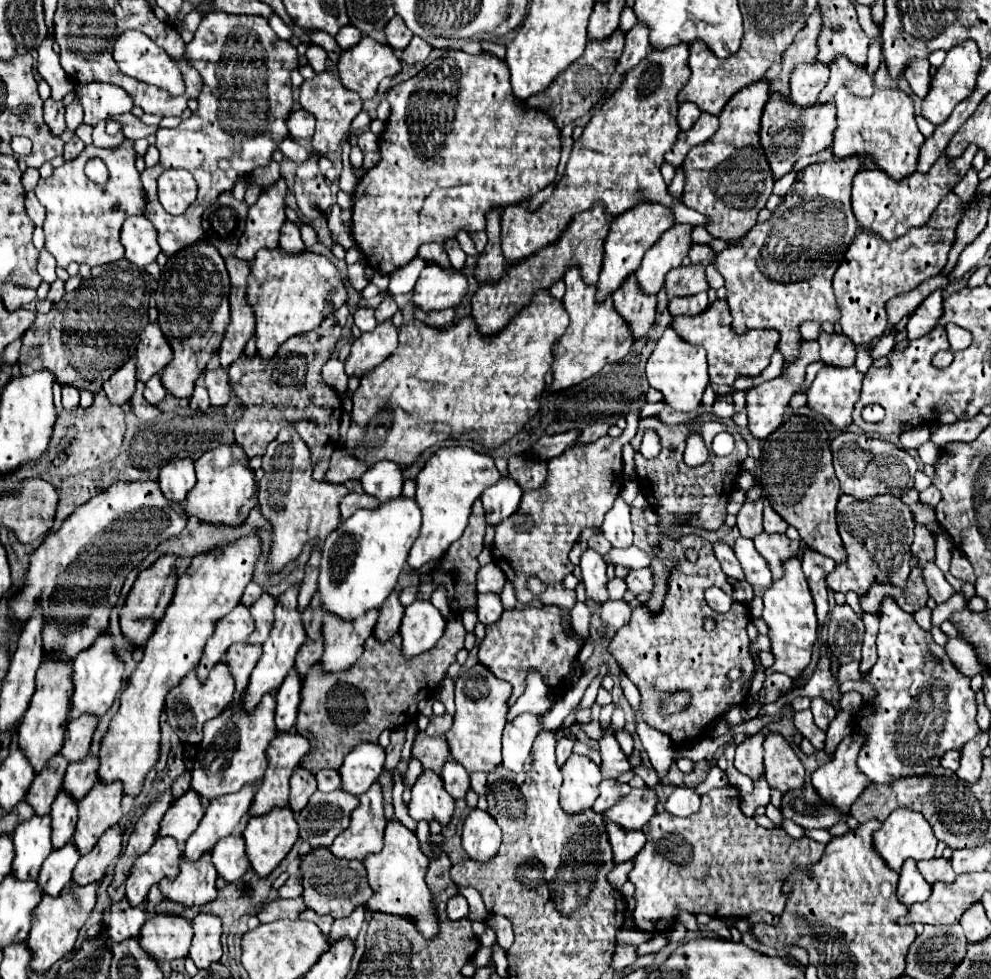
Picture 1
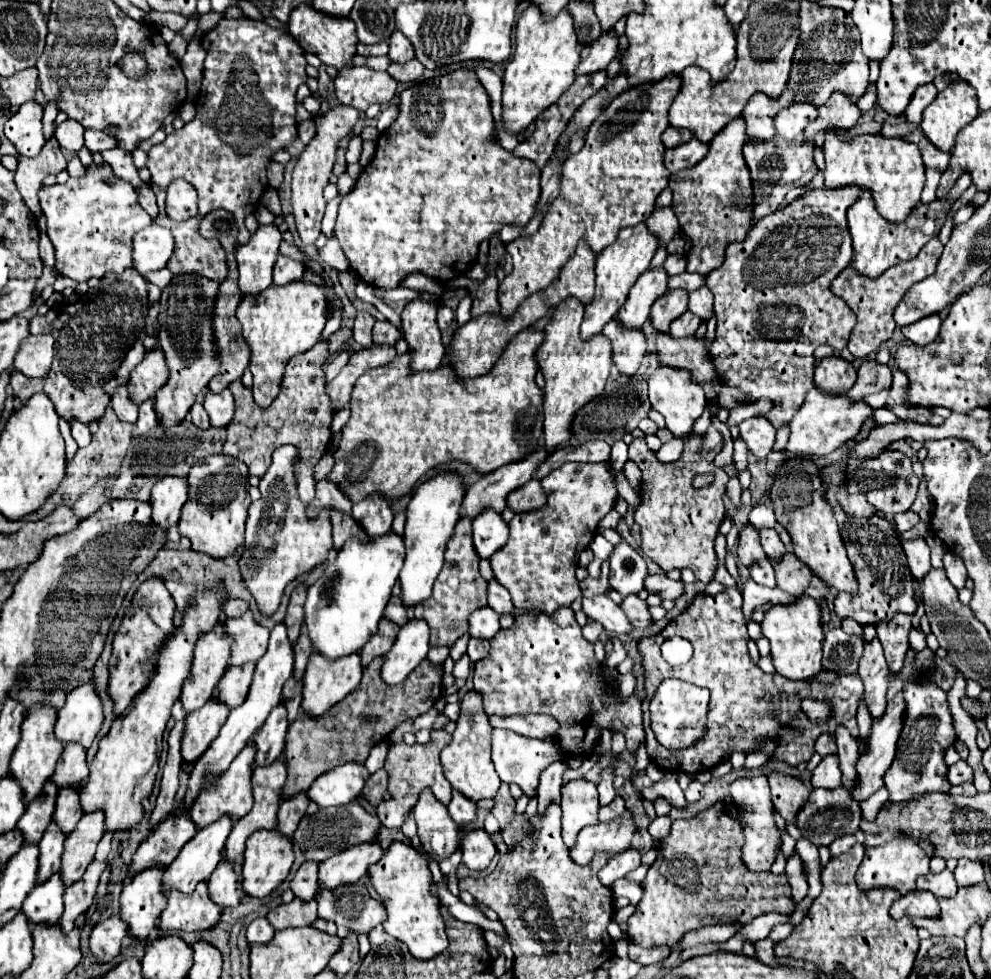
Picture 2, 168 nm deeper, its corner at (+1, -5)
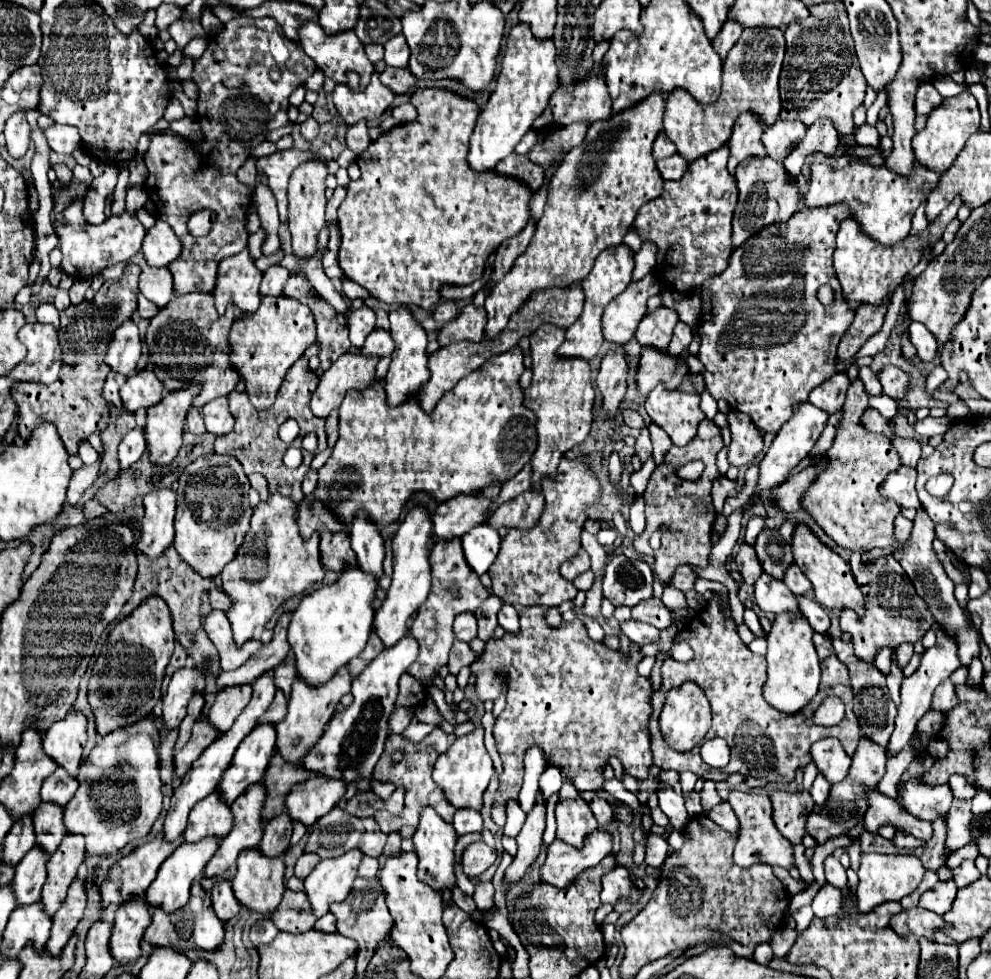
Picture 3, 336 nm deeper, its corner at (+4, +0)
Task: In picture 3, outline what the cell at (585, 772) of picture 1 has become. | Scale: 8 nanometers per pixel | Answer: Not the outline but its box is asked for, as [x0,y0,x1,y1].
[555,797,599,847]

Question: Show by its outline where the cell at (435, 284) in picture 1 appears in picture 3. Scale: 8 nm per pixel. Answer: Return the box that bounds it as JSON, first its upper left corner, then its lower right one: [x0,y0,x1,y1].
[387,307,431,405]

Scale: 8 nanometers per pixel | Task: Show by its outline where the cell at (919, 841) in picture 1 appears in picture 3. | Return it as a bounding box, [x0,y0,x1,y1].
[855,853,925,911]

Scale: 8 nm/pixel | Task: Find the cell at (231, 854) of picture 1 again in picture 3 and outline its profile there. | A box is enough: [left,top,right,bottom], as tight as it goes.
[209,879,241,921]

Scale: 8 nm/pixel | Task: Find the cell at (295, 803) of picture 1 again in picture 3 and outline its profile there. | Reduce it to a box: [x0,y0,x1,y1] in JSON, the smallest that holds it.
[259,813,291,857]

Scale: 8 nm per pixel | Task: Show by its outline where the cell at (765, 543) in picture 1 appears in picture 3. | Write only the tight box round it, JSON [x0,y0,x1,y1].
[783,563,811,595]

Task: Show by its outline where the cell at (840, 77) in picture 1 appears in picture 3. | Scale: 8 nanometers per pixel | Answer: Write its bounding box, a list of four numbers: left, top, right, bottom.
[783,117,839,177]

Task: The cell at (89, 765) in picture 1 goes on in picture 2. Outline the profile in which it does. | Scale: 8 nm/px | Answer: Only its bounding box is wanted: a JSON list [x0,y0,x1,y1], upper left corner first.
[52,788,82,834]

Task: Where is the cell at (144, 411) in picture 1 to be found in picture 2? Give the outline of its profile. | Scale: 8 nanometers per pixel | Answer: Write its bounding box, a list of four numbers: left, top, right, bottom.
[110,386,138,424]

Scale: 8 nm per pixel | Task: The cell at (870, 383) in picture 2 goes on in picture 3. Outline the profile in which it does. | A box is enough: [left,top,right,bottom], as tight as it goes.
[808,409,843,465]

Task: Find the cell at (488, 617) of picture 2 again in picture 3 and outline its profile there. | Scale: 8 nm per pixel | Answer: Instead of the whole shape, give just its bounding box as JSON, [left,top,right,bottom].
[455,611,477,643]

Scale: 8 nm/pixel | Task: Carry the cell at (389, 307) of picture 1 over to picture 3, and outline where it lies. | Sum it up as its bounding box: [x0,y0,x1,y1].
[361,327,395,357]

